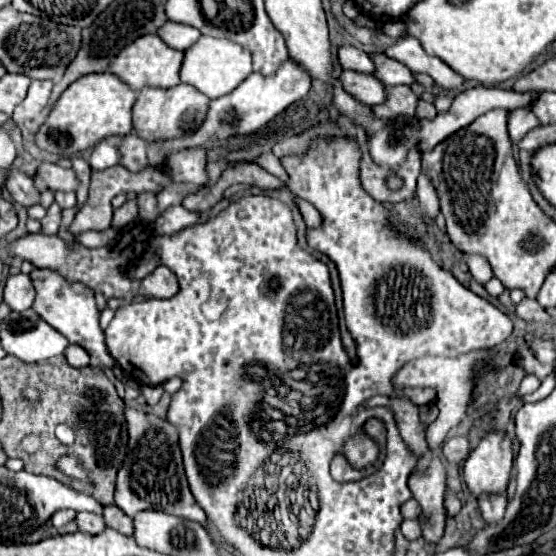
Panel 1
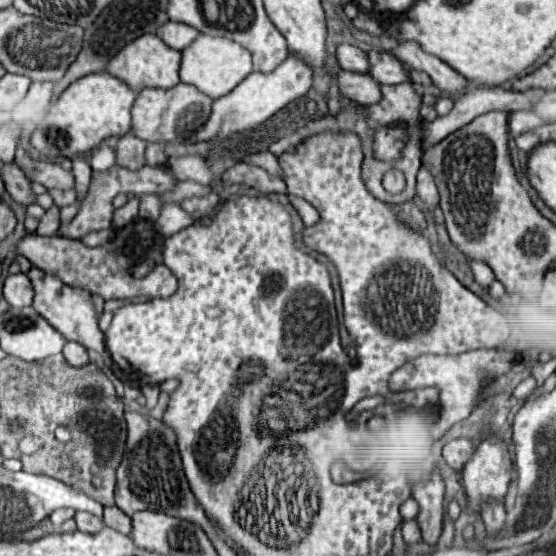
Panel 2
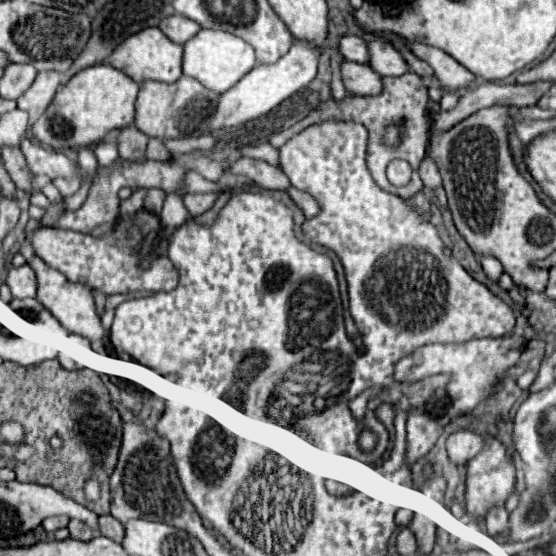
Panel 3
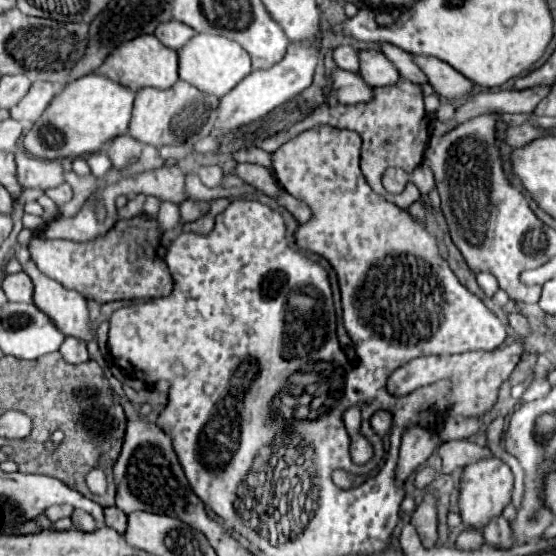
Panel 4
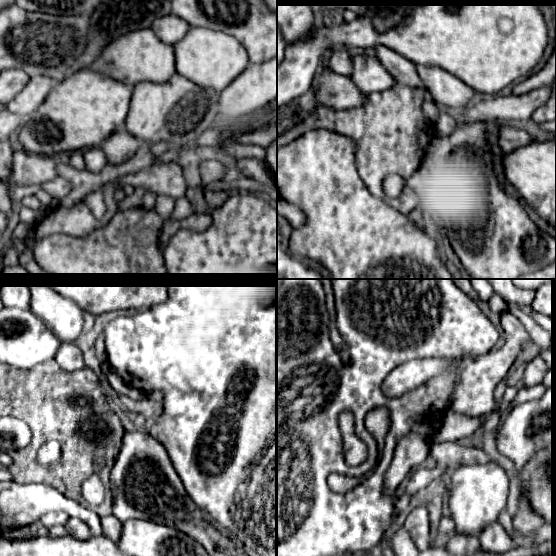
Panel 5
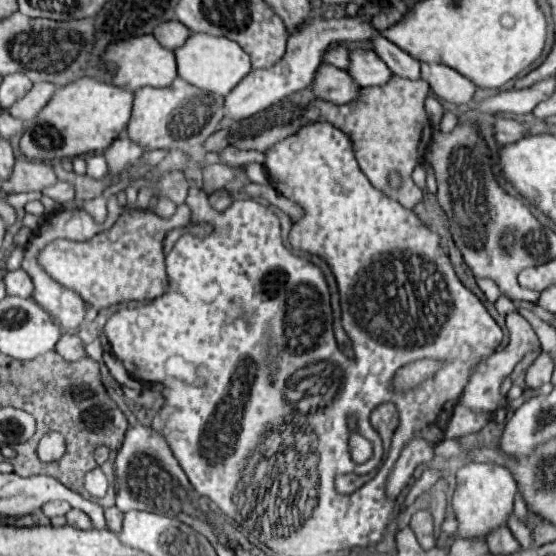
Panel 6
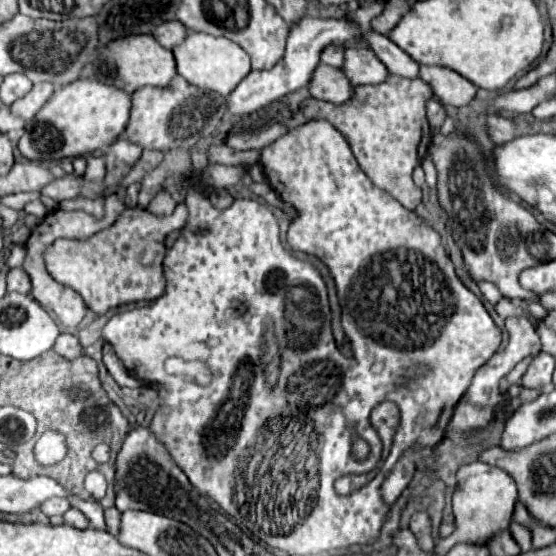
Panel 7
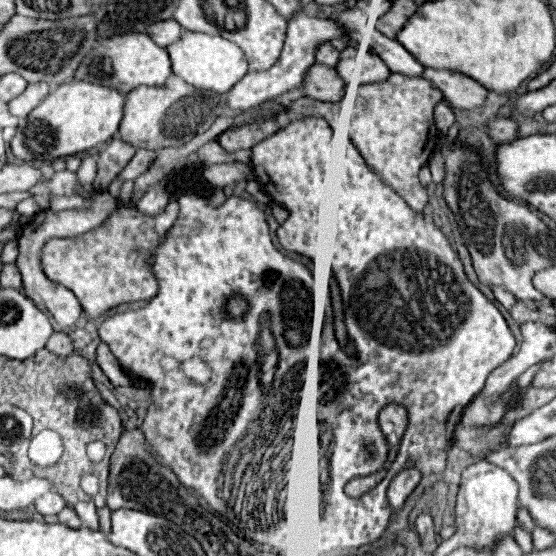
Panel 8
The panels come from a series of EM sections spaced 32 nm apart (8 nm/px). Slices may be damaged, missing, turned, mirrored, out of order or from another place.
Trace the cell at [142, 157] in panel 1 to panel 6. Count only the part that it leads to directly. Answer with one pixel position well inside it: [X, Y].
[122, 153]

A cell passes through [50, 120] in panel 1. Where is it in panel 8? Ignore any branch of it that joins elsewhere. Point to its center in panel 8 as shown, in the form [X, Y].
[77, 116]

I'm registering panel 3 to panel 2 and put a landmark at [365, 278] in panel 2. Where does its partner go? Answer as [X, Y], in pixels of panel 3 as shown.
[371, 268]

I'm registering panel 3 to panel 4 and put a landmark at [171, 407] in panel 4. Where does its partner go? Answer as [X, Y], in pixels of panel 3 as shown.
[167, 414]

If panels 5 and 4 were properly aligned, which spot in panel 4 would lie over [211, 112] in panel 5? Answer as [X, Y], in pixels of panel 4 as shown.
[214, 118]

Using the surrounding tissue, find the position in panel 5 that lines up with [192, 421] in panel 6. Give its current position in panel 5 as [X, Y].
[189, 429]

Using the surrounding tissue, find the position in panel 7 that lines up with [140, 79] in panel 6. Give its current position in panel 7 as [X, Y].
[140, 79]

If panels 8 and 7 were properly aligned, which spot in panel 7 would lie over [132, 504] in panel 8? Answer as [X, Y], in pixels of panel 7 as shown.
[141, 505]

